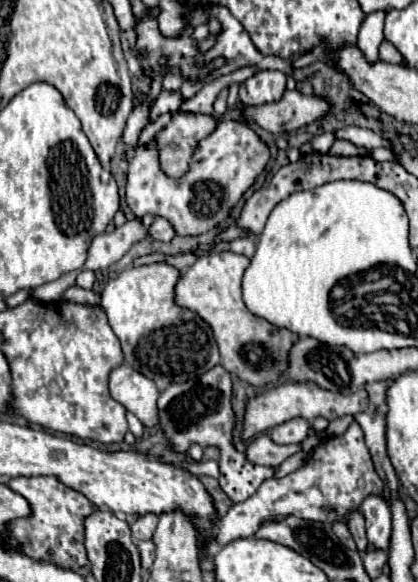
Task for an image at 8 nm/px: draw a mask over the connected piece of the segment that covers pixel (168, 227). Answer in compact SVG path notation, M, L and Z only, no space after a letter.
M157 217L151 225L151 237L157 239L157 241L171 241L175 237L175 231L173 231L173 225L167 221L167 219L161 219Z

